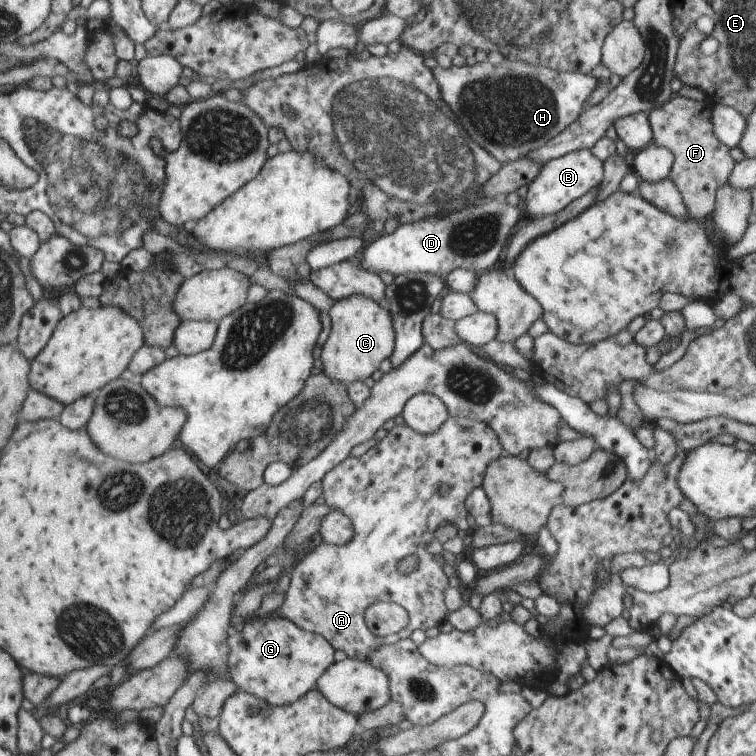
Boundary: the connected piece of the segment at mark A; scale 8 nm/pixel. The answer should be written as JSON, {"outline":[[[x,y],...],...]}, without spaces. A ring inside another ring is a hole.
{"outline":[[[449,416],[440,425],[440,428],[437,428],[430,434],[419,433],[413,428],[410,428],[405,422],[395,425],[378,444],[370,448],[365,454],[360,457],[348,457],[346,460],[343,460],[321,480],[323,484],[322,495],[324,496],[326,505],[329,505],[336,511],[343,512],[352,520],[354,528],[353,537],[343,545],[333,545],[323,542],[319,546],[316,546],[312,552],[308,552],[302,560],[297,559],[294,562],[292,573],[290,574],[290,588],[286,592],[285,601],[270,615],[282,615],[290,619],[293,623],[296,623],[302,629],[325,636],[326,640],[330,641],[331,645],[334,645],[334,648],[342,650],[348,657],[356,657],[362,660],[368,659],[369,654],[373,653],[373,650],[378,648],[381,644],[394,644],[399,640],[410,639],[411,636],[414,636],[414,632],[422,632],[422,630],[426,632],[438,632],[438,628],[442,628],[442,624],[446,624],[451,613],[450,608],[444,604],[444,590],[449,589],[450,584],[454,584],[454,580],[450,580],[450,576],[447,576],[446,564],[442,564],[442,560],[438,560],[438,556],[434,555],[434,552],[430,552],[430,544],[434,544],[434,540],[438,540],[438,538],[436,538],[436,530],[438,530],[438,528],[454,525],[458,529],[468,530],[466,521],[466,516],[468,516],[469,512],[466,504],[467,497],[470,496],[475,488],[483,485],[485,472],[488,470],[488,466],[502,454],[504,454],[504,446],[501,444],[500,436],[498,436],[498,432],[488,423],[471,417]],[[443,484],[449,484],[451,486],[451,491],[447,495],[442,495],[439,490]],[[408,554],[418,554],[420,564],[418,564],[416,572],[412,572],[410,576],[402,576],[402,574],[398,574],[396,564],[398,564],[404,556],[408,556]],[[377,601],[393,602],[405,608],[410,618],[406,628],[402,629],[400,632],[388,635],[387,637],[378,637],[374,634],[374,632],[368,628],[367,613],[368,608]]]}

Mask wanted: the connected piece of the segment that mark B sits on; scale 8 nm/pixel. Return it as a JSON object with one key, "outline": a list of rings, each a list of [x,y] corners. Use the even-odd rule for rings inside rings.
{"outline":[[[578,149],[552,159],[539,170],[538,176],[528,185],[522,205],[531,218],[553,215],[564,210],[573,200],[599,187],[604,180],[604,163],[592,154],[591,149]]]}

